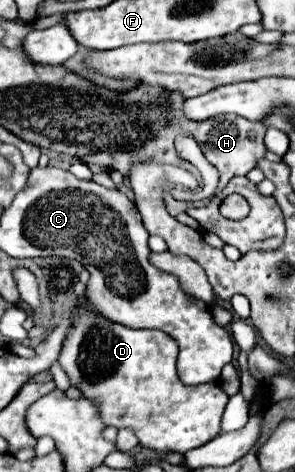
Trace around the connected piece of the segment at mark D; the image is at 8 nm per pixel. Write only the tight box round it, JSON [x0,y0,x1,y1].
[59,293,229,453]

